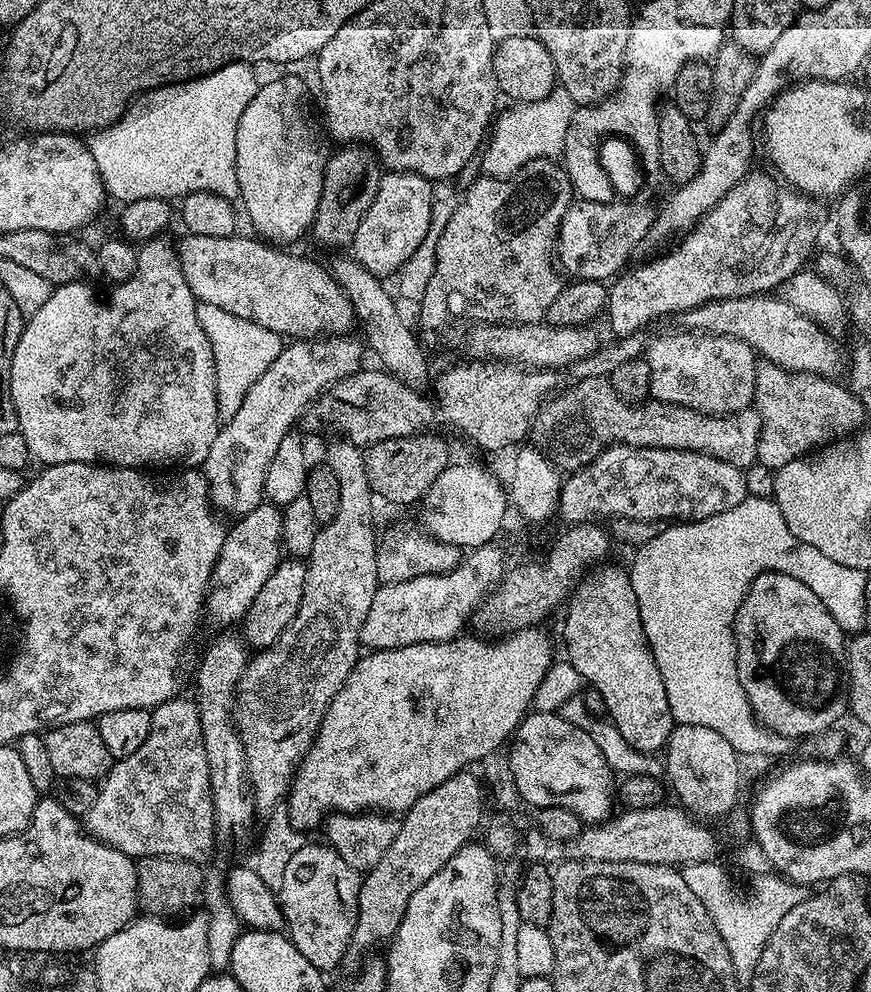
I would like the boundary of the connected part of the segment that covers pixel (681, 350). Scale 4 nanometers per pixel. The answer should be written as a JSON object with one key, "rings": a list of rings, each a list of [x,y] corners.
{"rings":[[[679,331],[673,336],[660,336],[649,344],[647,341],[651,399],[707,412],[709,416],[745,411],[756,398],[757,353],[733,336]]]}

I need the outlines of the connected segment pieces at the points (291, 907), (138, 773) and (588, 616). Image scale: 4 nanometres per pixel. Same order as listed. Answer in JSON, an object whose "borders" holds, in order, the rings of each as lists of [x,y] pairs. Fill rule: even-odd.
{"borders":[[[[306,842],[287,863],[286,874],[283,875],[282,886],[278,891],[280,909],[284,915],[288,939],[294,946],[298,946],[298,950],[302,950],[310,966],[321,970],[336,968],[340,964],[340,959],[347,954],[348,948],[350,949],[354,926],[360,913],[358,894],[361,879],[361,873],[346,866],[346,862],[342,862],[340,855],[326,842],[320,842],[320,844]]],[[[173,698],[151,709],[150,734],[130,758],[113,763],[112,769],[99,785],[94,806],[86,817],[86,832],[93,840],[109,844],[122,854],[142,856],[176,856],[203,865],[214,845],[212,791],[206,748],[202,746],[202,726],[198,710],[191,699]]],[[[605,563],[591,569],[571,589],[566,601],[568,613],[564,616],[564,640],[568,643],[566,658],[578,670],[581,681],[600,695],[607,719],[615,726],[626,742],[645,754],[652,754],[655,748],[667,745],[674,727],[670,702],[666,698],[666,682],[654,662],[654,654],[642,626],[642,614],[638,610],[638,598],[634,598],[631,575],[614,565]]]]}

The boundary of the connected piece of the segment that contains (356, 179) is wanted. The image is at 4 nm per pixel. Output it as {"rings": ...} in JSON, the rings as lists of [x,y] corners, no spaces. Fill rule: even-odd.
{"rings":[[[344,146],[341,152],[333,151],[328,157],[322,178],[322,194],[318,210],[312,219],[310,236],[313,236],[324,248],[347,249],[352,243],[358,226],[378,194],[382,175],[381,165],[371,151],[360,146]]]}

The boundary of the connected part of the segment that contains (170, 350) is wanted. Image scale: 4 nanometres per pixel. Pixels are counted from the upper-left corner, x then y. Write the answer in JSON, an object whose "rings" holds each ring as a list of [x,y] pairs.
{"rings":[[[161,234],[139,245],[136,273],[124,284],[115,285],[111,289],[113,292],[108,304],[92,304],[92,292],[88,289],[91,287],[87,283],[62,284],[53,287],[50,298],[46,298],[46,302],[42,302],[40,309],[25,323],[10,366],[10,394],[18,414],[20,423],[18,430],[26,438],[26,446],[31,450],[33,457],[37,461],[41,460],[39,462],[41,465],[82,462],[106,464],[117,468],[172,470],[177,464],[177,469],[180,470],[196,470],[203,465],[205,458],[210,454],[210,446],[214,446],[214,438],[222,427],[216,397],[214,350],[210,346],[210,338],[206,338],[198,322],[196,313],[198,301],[192,295],[190,286],[186,286],[177,245],[171,244],[166,237],[167,235]]]}

